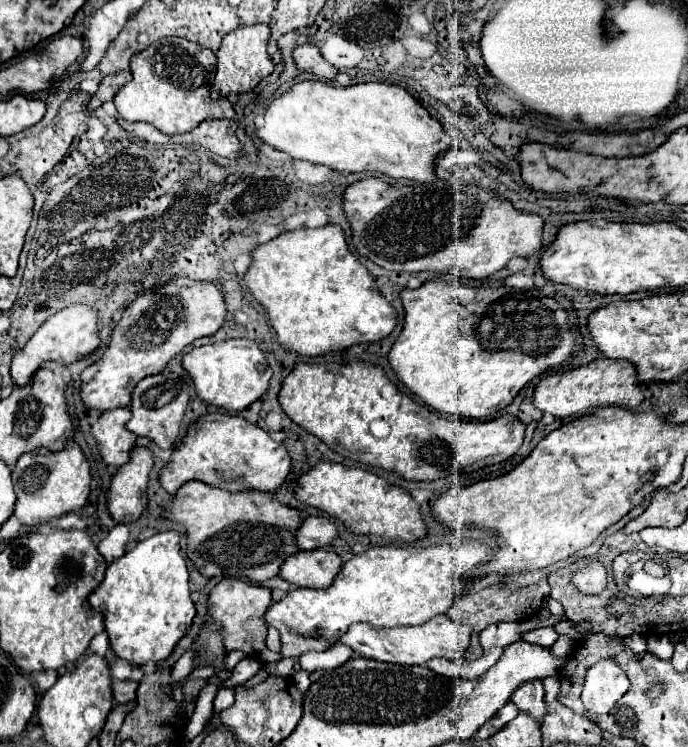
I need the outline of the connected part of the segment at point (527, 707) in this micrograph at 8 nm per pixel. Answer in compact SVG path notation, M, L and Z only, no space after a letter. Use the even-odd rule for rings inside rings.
M534 680L534 684L522 684L518 692L510 698L520 712L526 712L530 718L534 718L538 724L542 724L546 716L546 702L544 702L544 686L540 680Z

